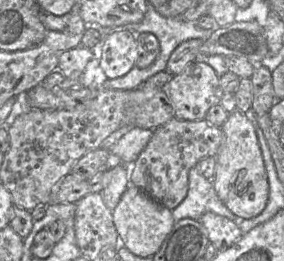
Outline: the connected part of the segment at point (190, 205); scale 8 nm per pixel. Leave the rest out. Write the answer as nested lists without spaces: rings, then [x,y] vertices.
[[[197,166],[188,174],[188,192],[184,200],[172,210],[174,221],[184,218],[198,220],[207,212],[224,216],[236,224],[244,219],[236,216],[218,197],[213,182],[206,179]]]

